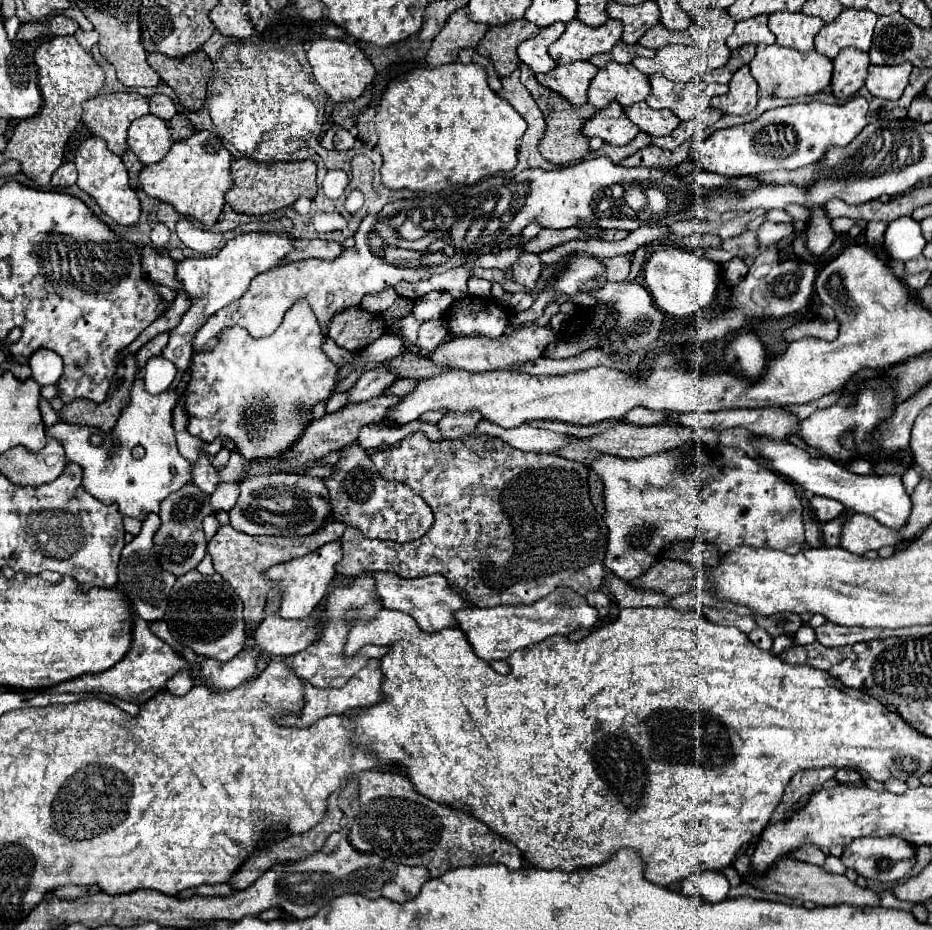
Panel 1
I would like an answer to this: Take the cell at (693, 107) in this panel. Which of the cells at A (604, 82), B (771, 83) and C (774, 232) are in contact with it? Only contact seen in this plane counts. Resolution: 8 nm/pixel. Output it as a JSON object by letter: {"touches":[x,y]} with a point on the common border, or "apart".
{"A":{"touches":[650,88]},"B":"apart","C":"apart"}

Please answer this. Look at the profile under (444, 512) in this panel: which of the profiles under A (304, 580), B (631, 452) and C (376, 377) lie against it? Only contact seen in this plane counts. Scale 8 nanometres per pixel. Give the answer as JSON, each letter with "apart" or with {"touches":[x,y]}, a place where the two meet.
{"A":{"touches":[339,560]},"B":{"touches":[571,460]},"C":"apart"}

